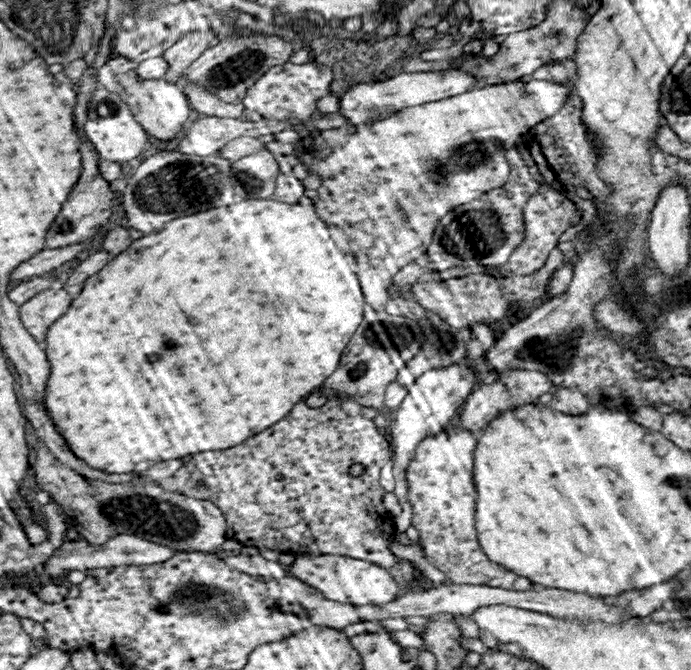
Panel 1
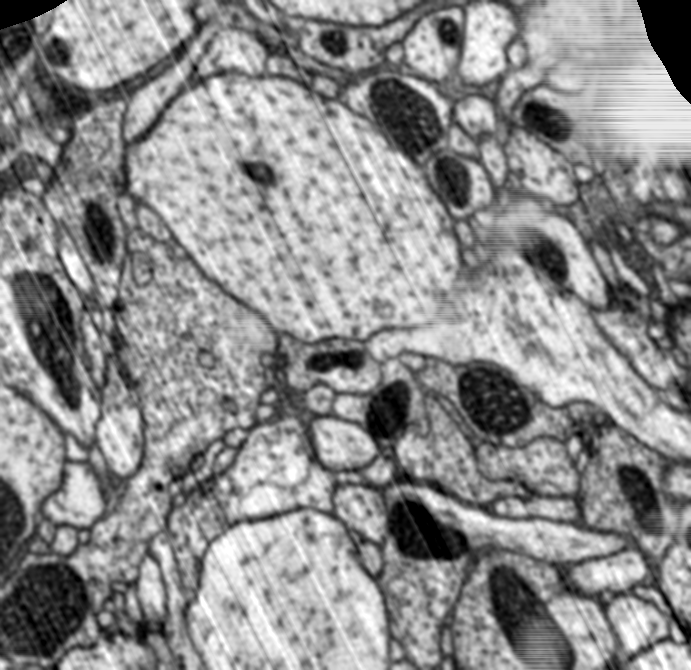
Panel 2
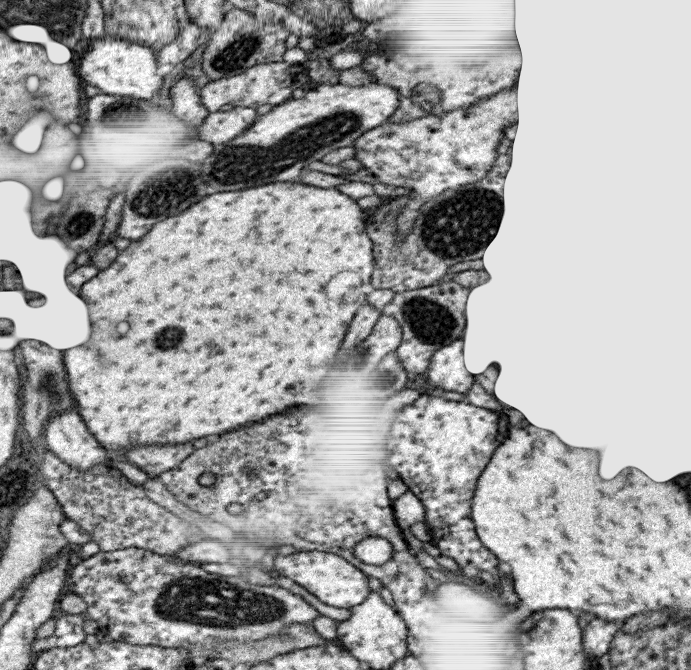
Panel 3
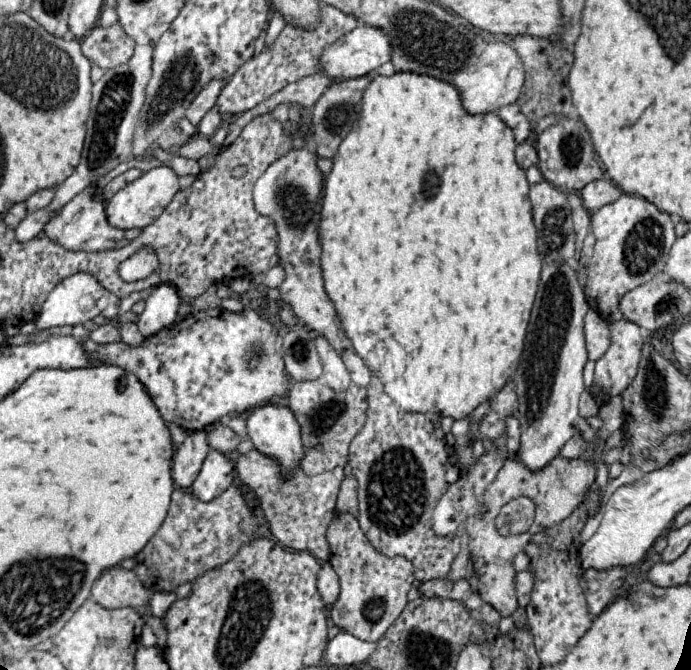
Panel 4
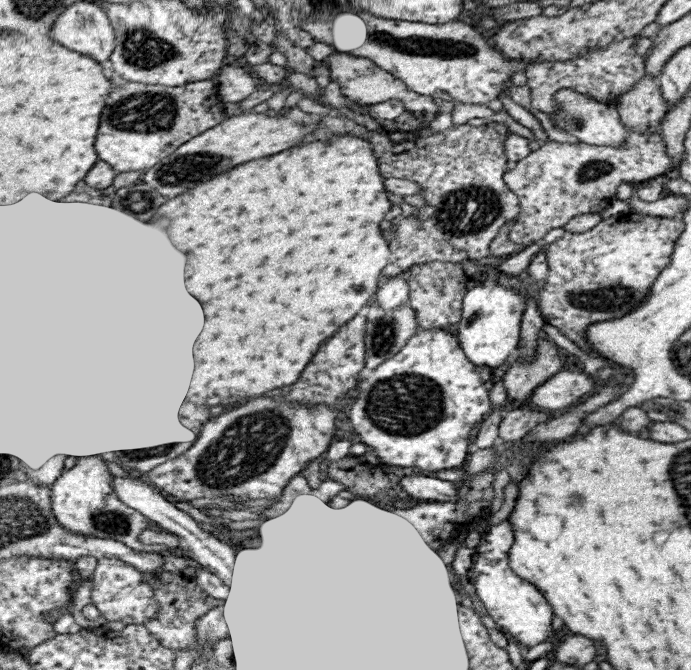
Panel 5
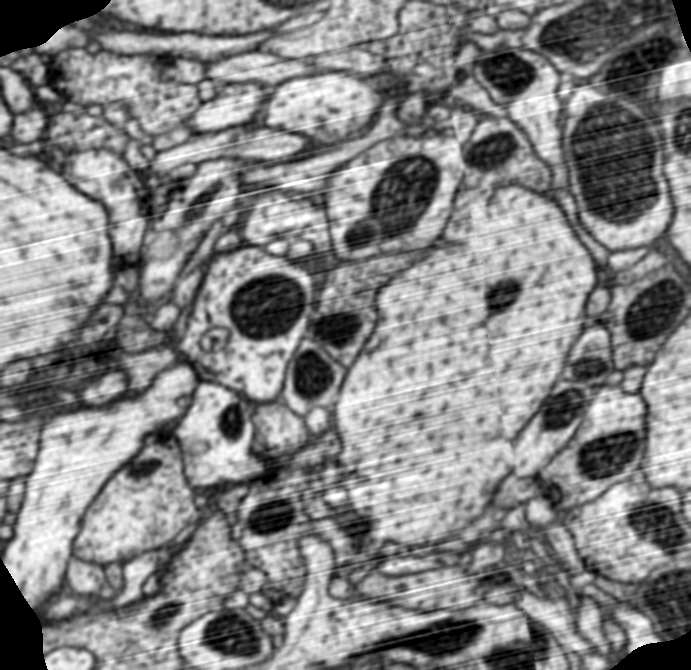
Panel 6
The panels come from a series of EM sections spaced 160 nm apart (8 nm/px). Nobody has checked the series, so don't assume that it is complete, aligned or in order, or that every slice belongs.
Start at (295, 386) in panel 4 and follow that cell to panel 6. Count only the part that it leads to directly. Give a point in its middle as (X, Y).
(280, 431)

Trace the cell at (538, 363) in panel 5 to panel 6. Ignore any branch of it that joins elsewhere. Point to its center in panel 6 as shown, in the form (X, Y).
(140, 368)

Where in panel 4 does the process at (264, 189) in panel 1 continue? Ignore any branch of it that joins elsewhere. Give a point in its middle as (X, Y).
(550, 378)

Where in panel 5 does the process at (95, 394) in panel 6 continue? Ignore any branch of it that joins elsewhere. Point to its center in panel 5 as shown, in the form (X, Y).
(556, 393)

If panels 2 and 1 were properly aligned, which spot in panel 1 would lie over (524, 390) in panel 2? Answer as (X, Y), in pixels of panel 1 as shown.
(471, 197)

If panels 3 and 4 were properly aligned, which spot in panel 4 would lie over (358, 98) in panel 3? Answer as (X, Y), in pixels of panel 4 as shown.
(550, 456)

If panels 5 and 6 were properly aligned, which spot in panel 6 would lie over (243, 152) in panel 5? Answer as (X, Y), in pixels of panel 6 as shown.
(510, 481)

